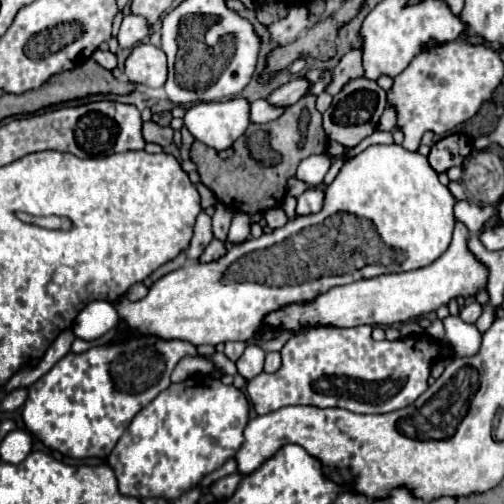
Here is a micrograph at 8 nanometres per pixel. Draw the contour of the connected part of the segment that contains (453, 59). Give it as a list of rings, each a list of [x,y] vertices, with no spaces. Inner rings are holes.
[[[469,29],[463,41],[447,41],[447,49],[437,49],[435,55],[415,57],[415,65],[407,67],[393,79],[387,91],[387,105],[397,111],[397,127],[403,131],[403,147],[417,151],[425,131],[447,133],[459,123],[471,119],[483,101],[489,101],[503,79],[503,61],[499,53],[483,43],[471,43]]]

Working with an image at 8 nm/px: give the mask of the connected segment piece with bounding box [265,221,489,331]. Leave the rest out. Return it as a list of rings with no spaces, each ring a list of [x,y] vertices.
[[[457,221],[455,233],[449,249],[431,265],[407,271],[407,273],[389,273],[383,277],[373,277],[367,281],[355,281],[351,285],[335,287],[325,295],[319,295],[313,303],[307,305],[289,305],[267,315],[267,325],[283,331],[297,331],[301,327],[313,325],[333,325],[333,327],[355,327],[355,325],[379,325],[391,327],[405,323],[409,319],[425,317],[431,311],[437,311],[441,305],[447,305],[451,299],[475,297],[481,289],[487,287],[489,269],[481,263],[467,247],[469,229]]]

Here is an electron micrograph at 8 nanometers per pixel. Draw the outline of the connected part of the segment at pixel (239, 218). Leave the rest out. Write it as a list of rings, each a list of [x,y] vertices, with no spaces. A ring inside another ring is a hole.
[[[237,211],[233,215],[233,221],[231,221],[229,241],[231,243],[243,243],[245,239],[249,239],[249,225],[251,225],[251,215]]]

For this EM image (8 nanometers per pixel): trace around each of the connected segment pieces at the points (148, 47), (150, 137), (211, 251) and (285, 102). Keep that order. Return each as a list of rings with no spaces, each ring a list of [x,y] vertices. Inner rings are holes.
[[[151,43],[135,45],[125,61],[125,75],[145,87],[163,87],[163,81],[167,81],[167,59]]]
[[[153,121],[143,123],[143,137],[145,137],[145,141],[161,145],[161,133],[173,133],[173,129],[171,127],[161,127],[161,125],[153,123]]]
[[[213,239],[213,241],[205,247],[205,251],[201,253],[199,261],[201,261],[201,263],[209,263],[209,261],[219,259],[223,253],[225,253],[225,245],[223,245],[219,239]]]
[[[297,75],[297,77],[291,79],[287,85],[279,87],[277,91],[273,91],[273,93],[269,95],[269,101],[271,101],[273,105],[289,107],[289,105],[297,103],[297,101],[309,91],[309,87],[311,87],[309,79],[307,79],[305,75]]]

